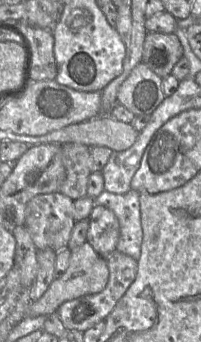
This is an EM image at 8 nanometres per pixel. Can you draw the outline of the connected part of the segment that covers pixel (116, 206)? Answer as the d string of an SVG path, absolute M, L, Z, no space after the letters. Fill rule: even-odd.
M130 189L125 194L115 194L104 190L94 200L112 210L119 221L120 236L116 250L138 260L143 240L139 192Z

